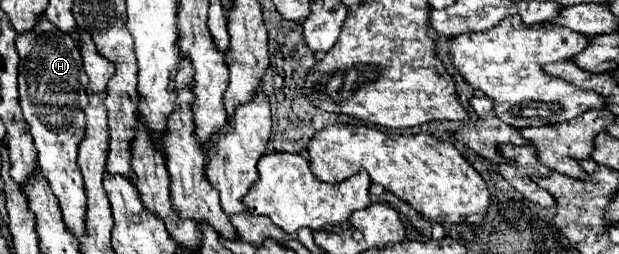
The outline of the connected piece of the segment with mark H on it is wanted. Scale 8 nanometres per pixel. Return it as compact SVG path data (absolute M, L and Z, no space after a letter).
M45 16L37 20L37 26L29 30L29 34L21 34L17 38L17 52L19 52L19 102L23 116L29 124L35 148L39 152L39 168L47 178L51 192L57 196L63 222L73 236L85 236L85 190L83 178L77 166L77 146L85 136L85 114L83 108L87 106L87 74L83 70L83 60L79 48L75 46L73 38L61 30L57 30Z

